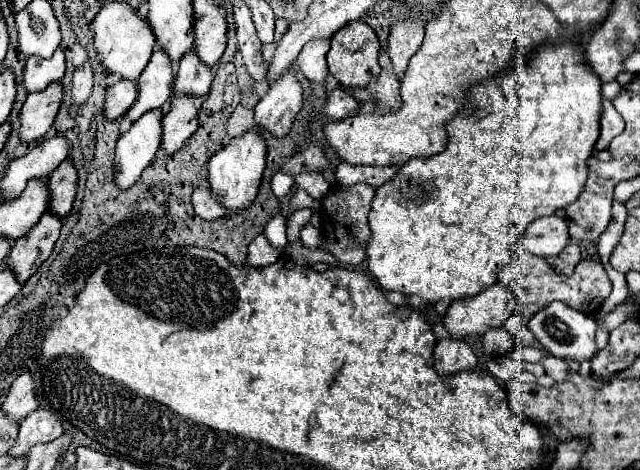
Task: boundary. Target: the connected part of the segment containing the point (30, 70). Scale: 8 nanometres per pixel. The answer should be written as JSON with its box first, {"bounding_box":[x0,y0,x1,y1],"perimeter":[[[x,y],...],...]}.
{"bounding_box":[23,48,65,92],"perimeter":[[[57,48],[49,60],[43,60],[41,56],[29,56],[25,64],[23,86],[27,88],[27,92],[43,90],[47,84],[61,80],[63,74],[65,74],[65,54],[61,48]]]}

